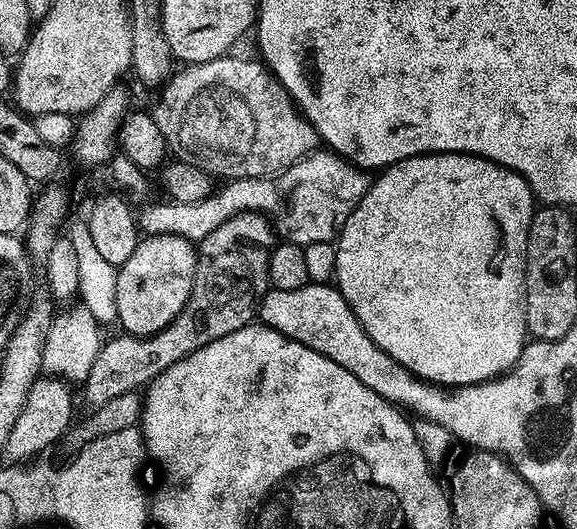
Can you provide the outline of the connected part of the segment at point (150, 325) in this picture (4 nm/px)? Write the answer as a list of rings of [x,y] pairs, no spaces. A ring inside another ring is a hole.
[[[150,234],[137,241],[134,252],[130,252],[130,260],[126,260],[116,272],[116,316],[123,333],[149,338],[166,328],[166,324],[182,312],[194,284],[196,252],[193,243],[173,234]]]

